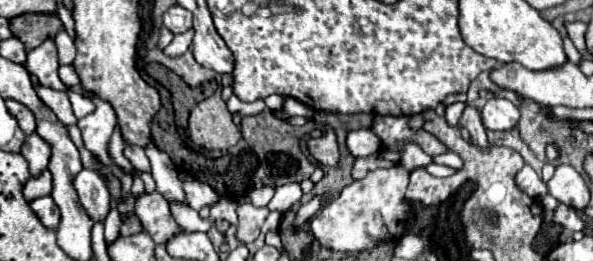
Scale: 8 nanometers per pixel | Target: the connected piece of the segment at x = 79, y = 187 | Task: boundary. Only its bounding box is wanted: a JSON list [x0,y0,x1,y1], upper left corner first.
[75,169,111,223]

